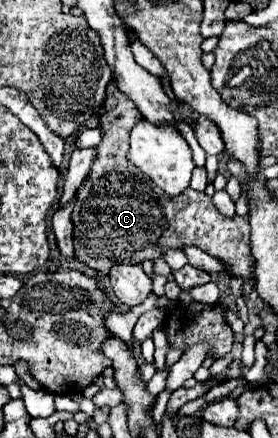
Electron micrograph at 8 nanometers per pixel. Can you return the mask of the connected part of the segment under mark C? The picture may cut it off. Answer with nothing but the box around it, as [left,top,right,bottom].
[73,79,255,277]

